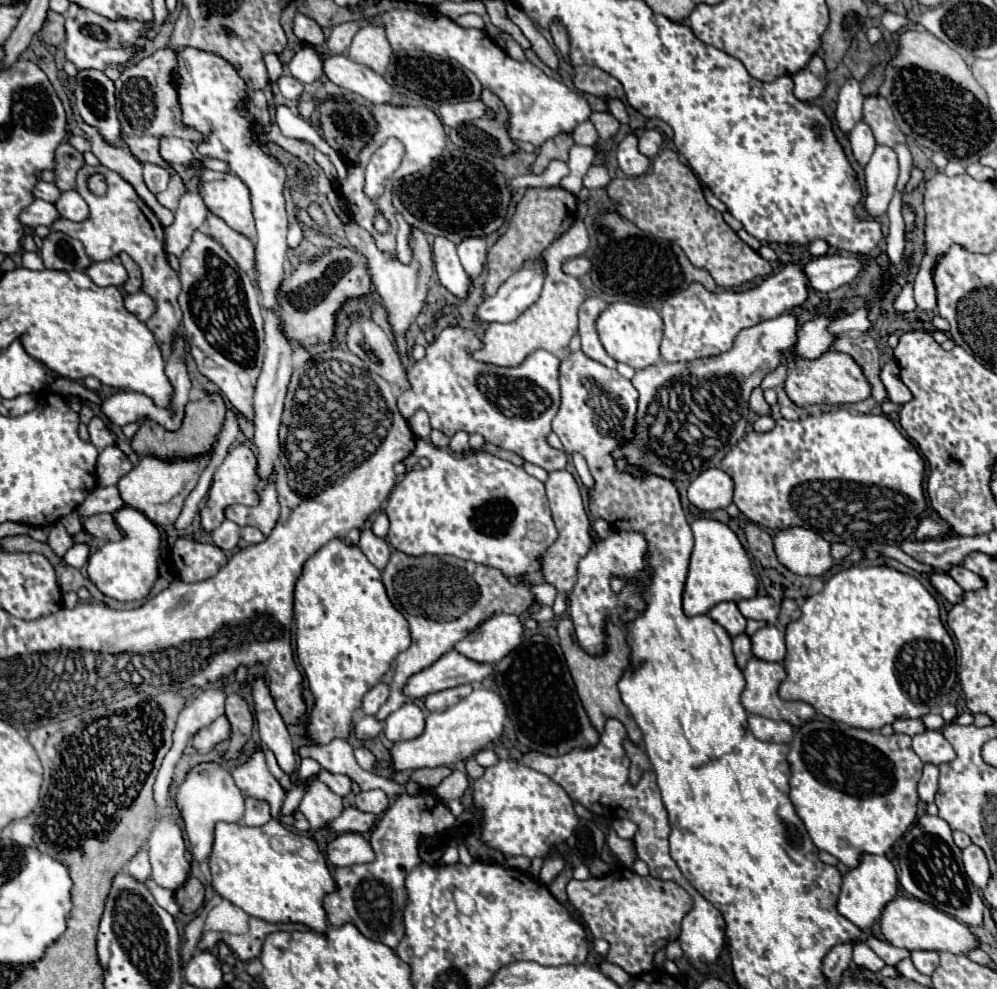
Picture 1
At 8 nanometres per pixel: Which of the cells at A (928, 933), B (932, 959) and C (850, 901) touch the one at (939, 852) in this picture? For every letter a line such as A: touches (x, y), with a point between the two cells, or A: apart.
A: touches (939, 909)
B: apart
C: touches (897, 875)

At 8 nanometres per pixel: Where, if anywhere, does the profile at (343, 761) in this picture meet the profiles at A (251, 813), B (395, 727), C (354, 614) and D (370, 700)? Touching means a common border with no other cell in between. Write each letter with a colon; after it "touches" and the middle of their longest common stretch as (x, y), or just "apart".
A: apart
B: apart
C: touches (330, 742)
D: apart

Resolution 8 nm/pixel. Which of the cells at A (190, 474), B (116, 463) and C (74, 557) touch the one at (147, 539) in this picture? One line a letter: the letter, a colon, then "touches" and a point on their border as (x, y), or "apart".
A: touches (144, 515)
B: apart
C: touches (88, 558)

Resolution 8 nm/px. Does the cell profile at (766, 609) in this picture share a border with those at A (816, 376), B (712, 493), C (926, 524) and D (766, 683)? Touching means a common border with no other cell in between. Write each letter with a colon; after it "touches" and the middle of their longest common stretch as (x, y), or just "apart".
A: apart
B: apart
C: apart
D: apart

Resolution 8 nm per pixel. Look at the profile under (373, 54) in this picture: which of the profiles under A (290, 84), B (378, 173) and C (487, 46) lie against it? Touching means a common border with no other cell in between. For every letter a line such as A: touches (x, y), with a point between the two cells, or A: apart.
A: apart
B: apart
C: touches (367, 25)

